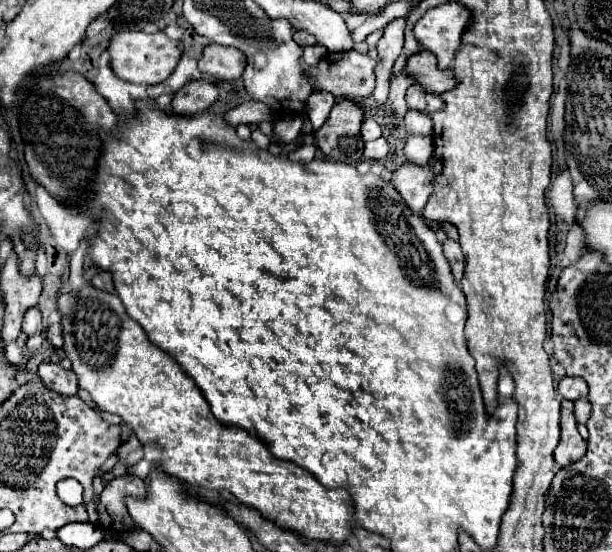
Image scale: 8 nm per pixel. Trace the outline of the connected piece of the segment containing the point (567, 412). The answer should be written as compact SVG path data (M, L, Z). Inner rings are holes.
M562 401L562 409L560 409L562 417L560 417L560 427L562 427L562 435L560 435L560 443L554 451L554 461L560 467L566 467L570 463L576 463L584 457L586 453L586 441L580 437L578 429L576 429L576 419L574 419L574 403L572 401Z

